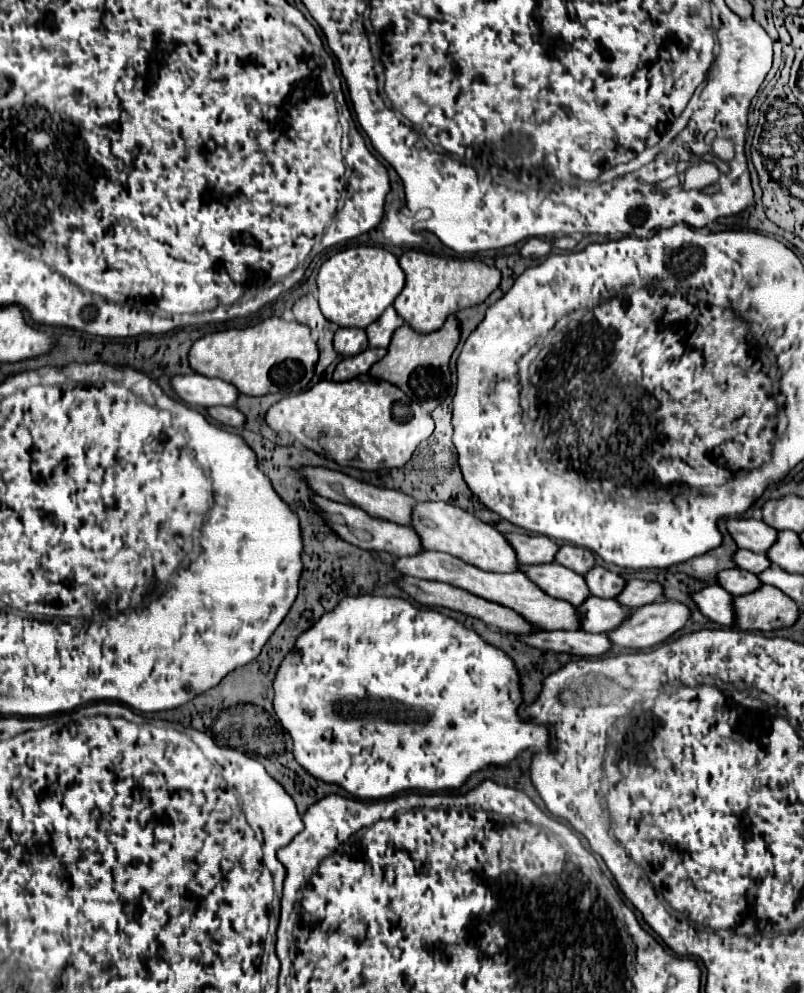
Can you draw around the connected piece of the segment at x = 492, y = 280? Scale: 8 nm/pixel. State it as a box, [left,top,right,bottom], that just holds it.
[393,250,501,334]

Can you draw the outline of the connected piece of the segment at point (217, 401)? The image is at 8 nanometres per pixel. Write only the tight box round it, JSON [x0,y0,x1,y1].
[171,374,239,408]

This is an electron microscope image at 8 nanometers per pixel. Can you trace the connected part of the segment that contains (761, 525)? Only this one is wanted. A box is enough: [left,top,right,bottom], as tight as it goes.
[727,518,777,554]

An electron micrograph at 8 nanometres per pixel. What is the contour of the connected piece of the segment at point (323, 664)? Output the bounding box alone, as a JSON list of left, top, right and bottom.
[273,596,549,800]

